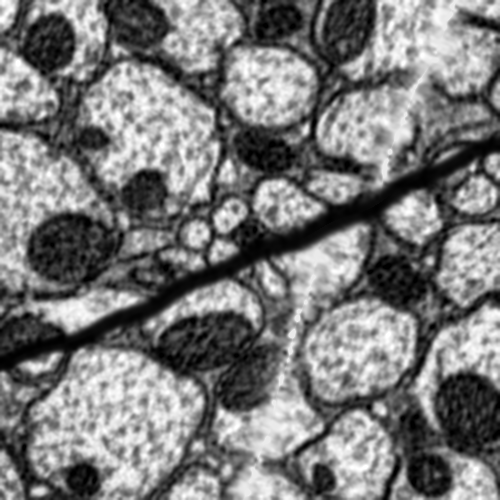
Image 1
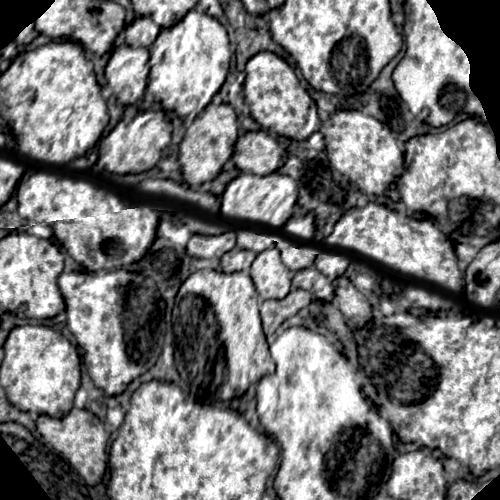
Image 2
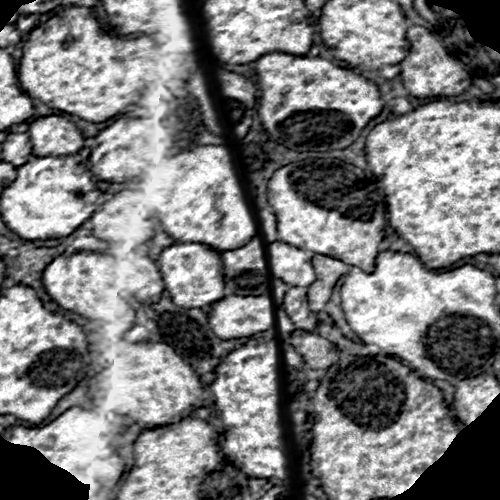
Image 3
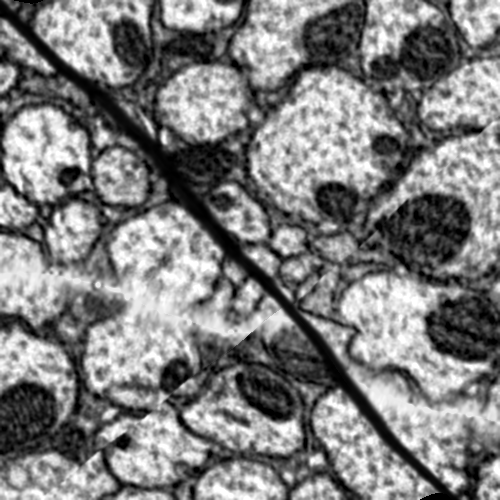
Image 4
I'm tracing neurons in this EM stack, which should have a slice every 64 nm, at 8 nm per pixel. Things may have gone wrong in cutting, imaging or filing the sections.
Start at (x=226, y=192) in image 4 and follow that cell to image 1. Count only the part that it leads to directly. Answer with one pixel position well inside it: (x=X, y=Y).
(x=233, y=211)

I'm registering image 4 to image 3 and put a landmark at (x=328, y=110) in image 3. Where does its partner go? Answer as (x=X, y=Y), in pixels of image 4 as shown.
(x=264, y=411)

